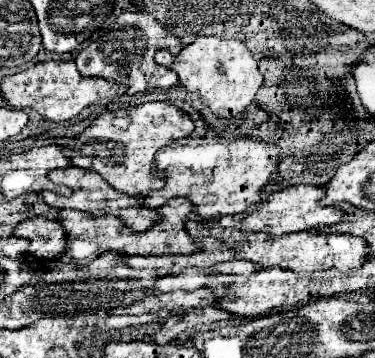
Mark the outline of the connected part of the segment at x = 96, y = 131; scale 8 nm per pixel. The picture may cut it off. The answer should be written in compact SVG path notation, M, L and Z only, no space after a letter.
M166 102L128 106L124 110L106 110L74 138L74 144L68 150L68 158L76 168L98 172L114 190L140 196L150 190L160 190L164 184L164 180L156 178L154 174L154 154L162 146L190 136L192 130L194 126L190 116Z

